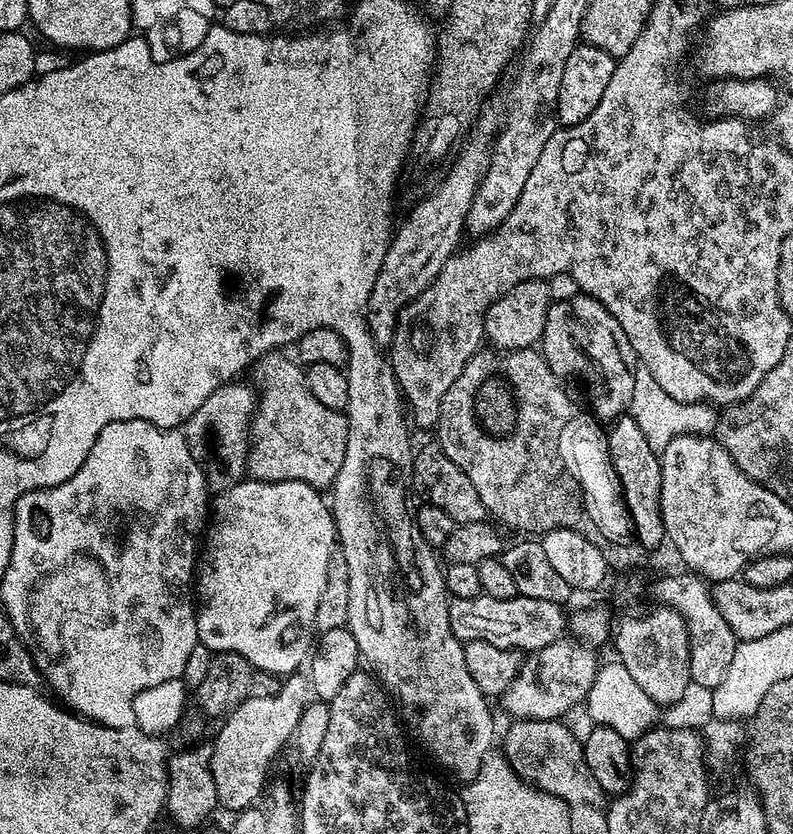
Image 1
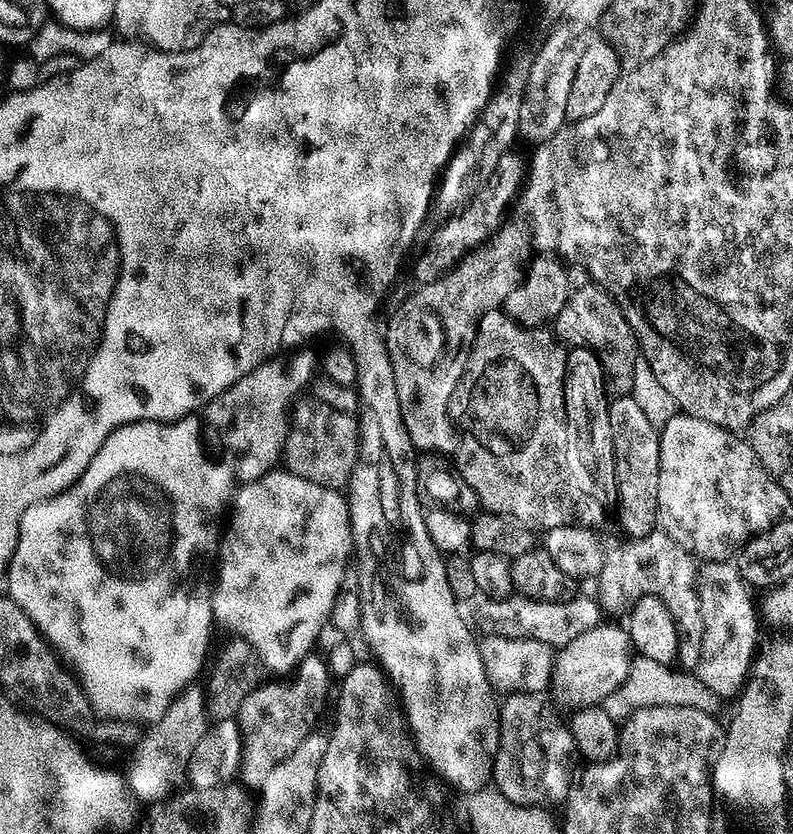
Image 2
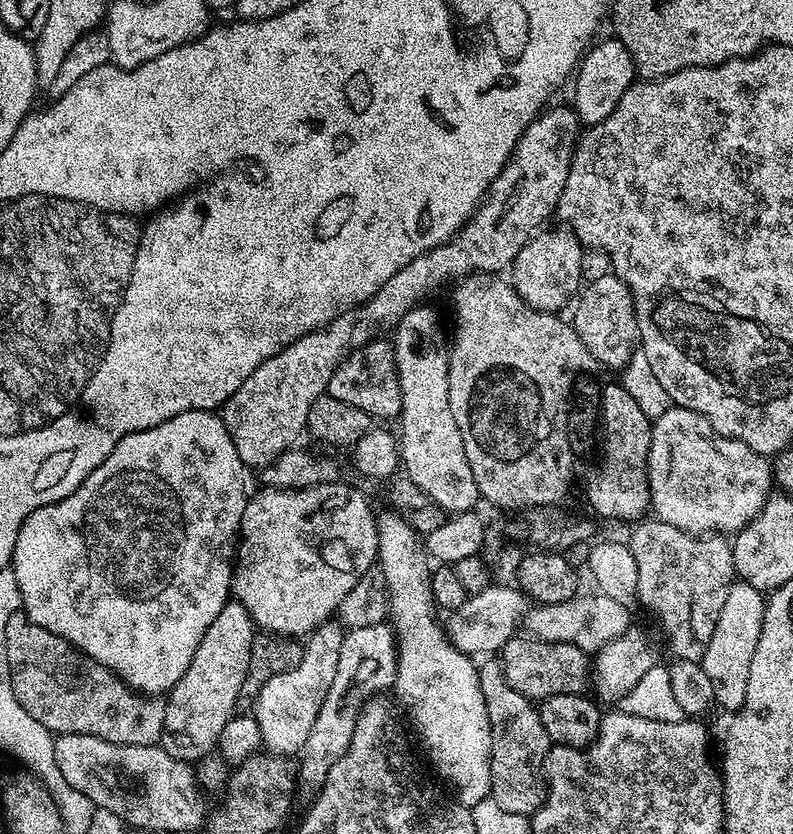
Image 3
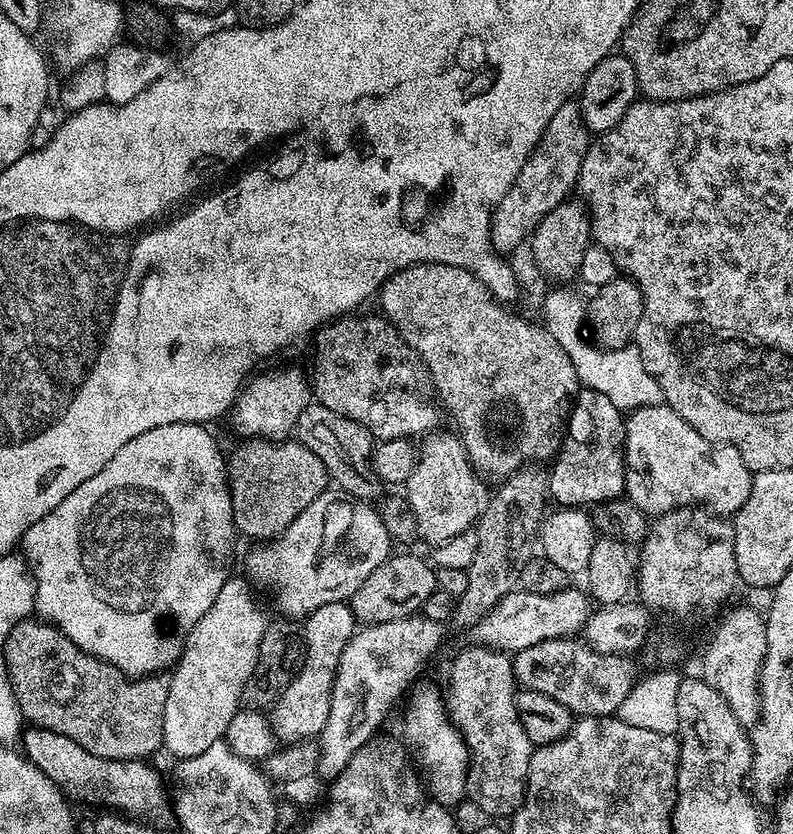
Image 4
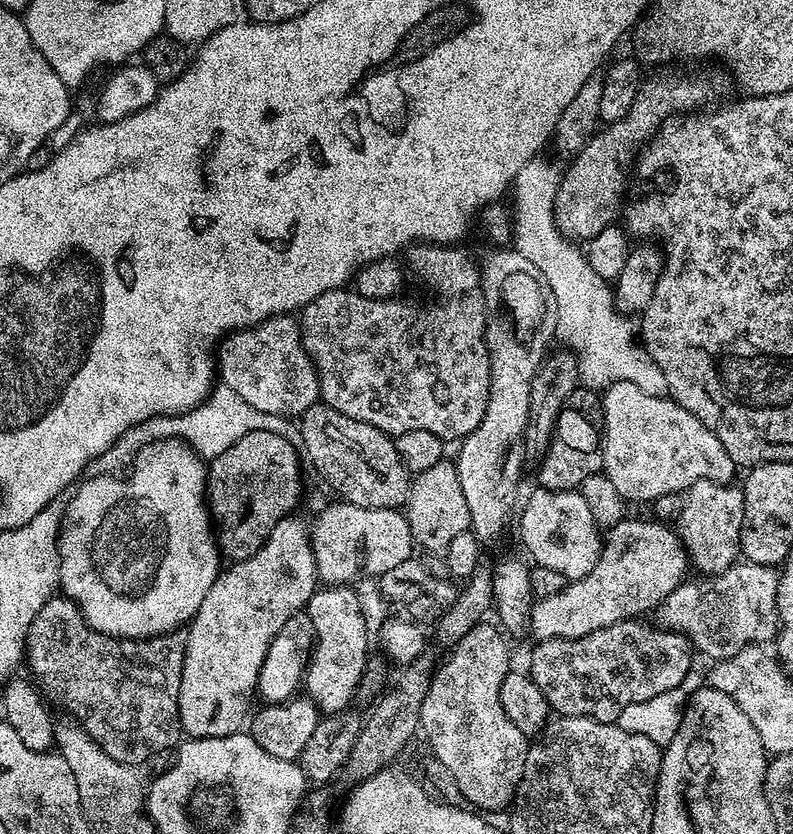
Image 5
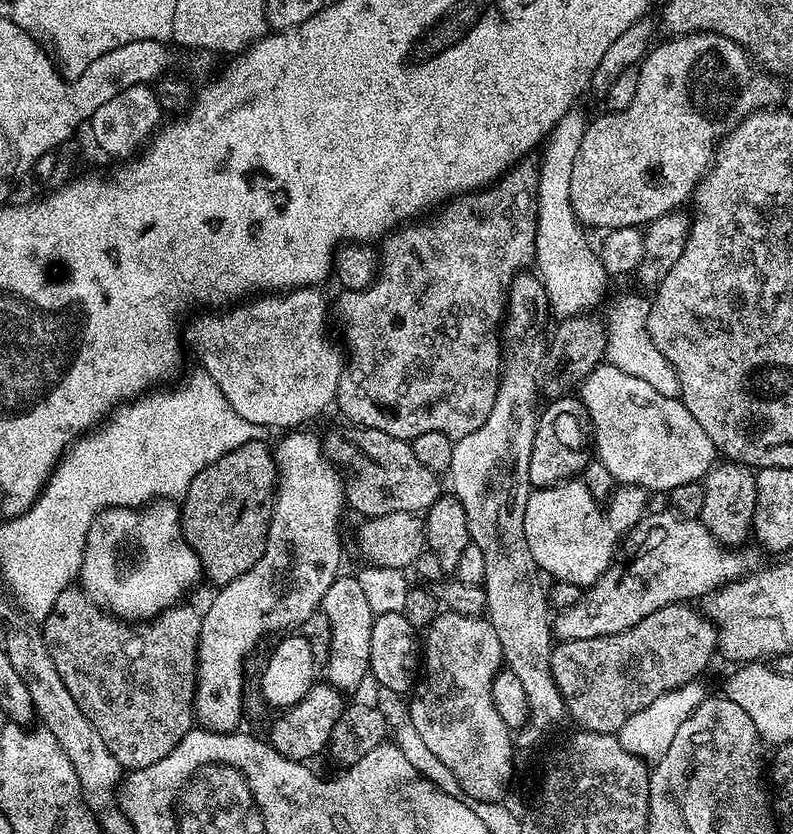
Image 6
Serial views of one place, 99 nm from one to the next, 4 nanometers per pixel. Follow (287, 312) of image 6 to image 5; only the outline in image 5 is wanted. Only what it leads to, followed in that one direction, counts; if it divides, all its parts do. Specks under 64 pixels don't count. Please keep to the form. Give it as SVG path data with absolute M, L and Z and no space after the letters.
M295 315L271 316L252 328L241 328L223 337L218 348L218 364L250 364L250 380L248 374L242 380L234 380L238 384L234 394L250 402L254 410L296 418L320 400L316 362L304 348Z

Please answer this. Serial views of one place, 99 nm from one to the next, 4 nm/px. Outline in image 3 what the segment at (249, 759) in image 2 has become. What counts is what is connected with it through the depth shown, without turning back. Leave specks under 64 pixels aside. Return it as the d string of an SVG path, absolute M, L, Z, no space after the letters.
M336 622L316 625L304 644L301 664L292 670L274 674L262 686L254 703L254 715L258 722L260 740L267 751L278 756L288 756L303 749L310 728L314 726L314 718L318 718L318 710L322 710L330 682L334 682L344 633L345 629Z

